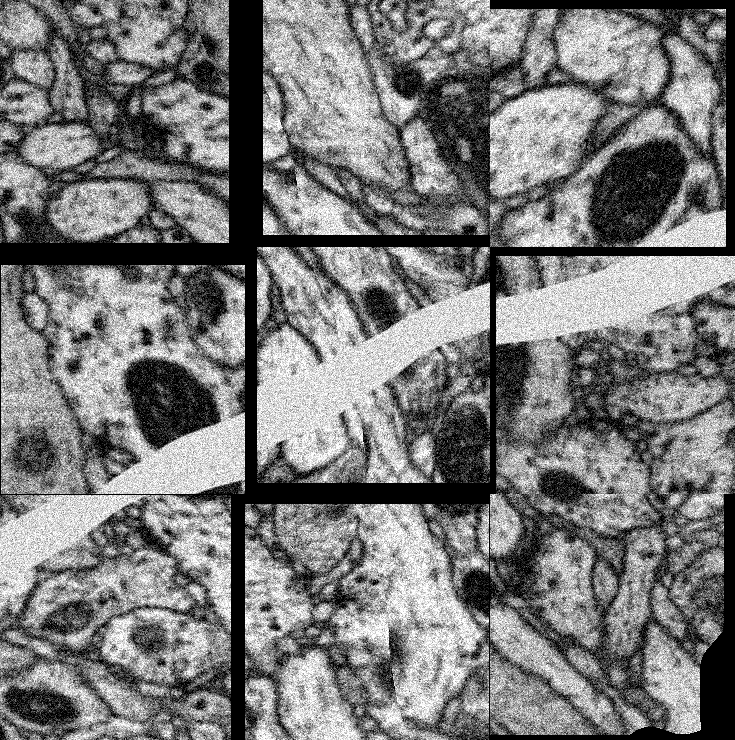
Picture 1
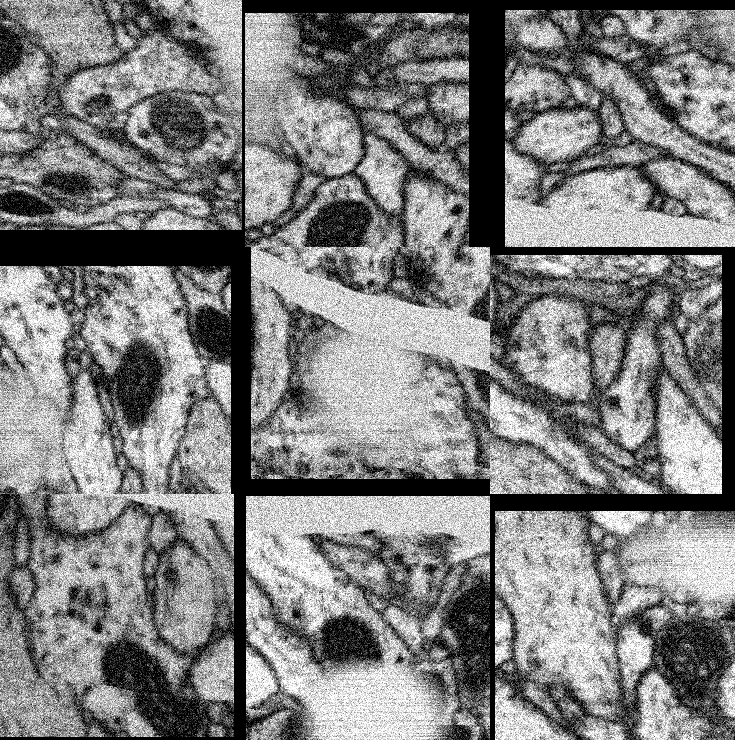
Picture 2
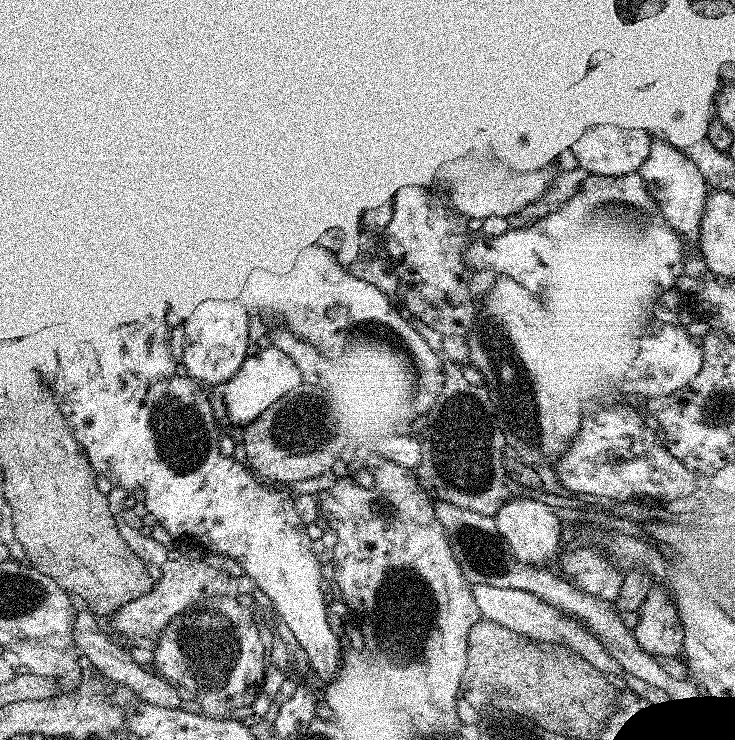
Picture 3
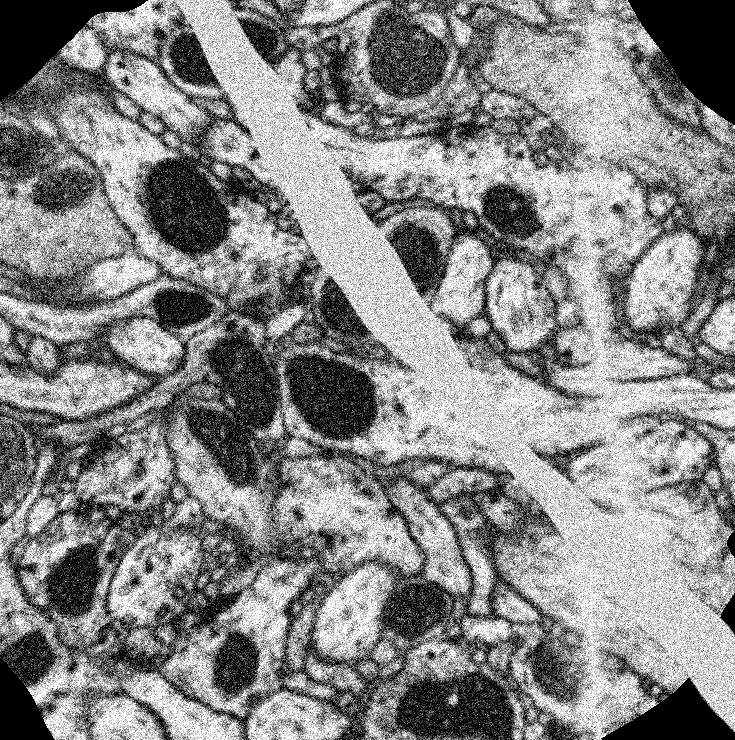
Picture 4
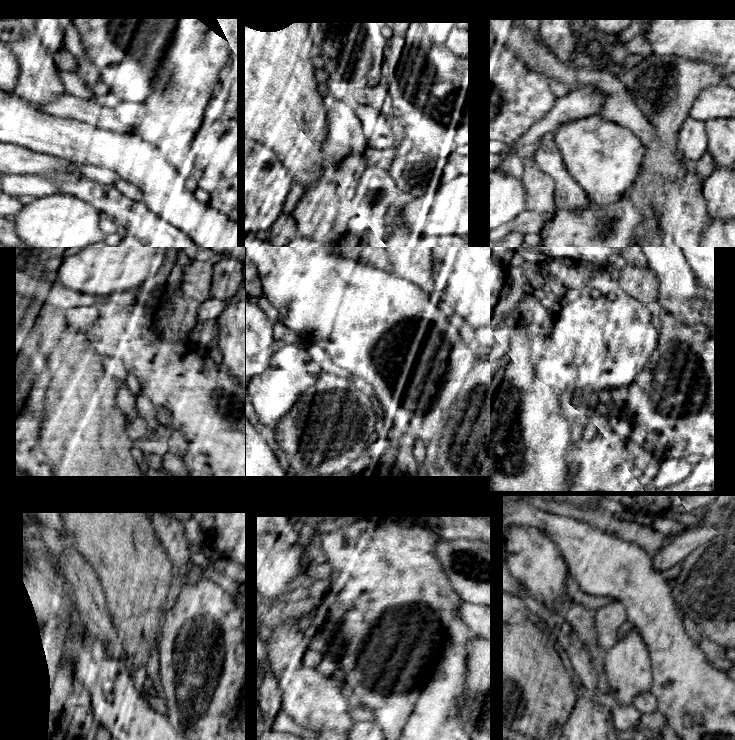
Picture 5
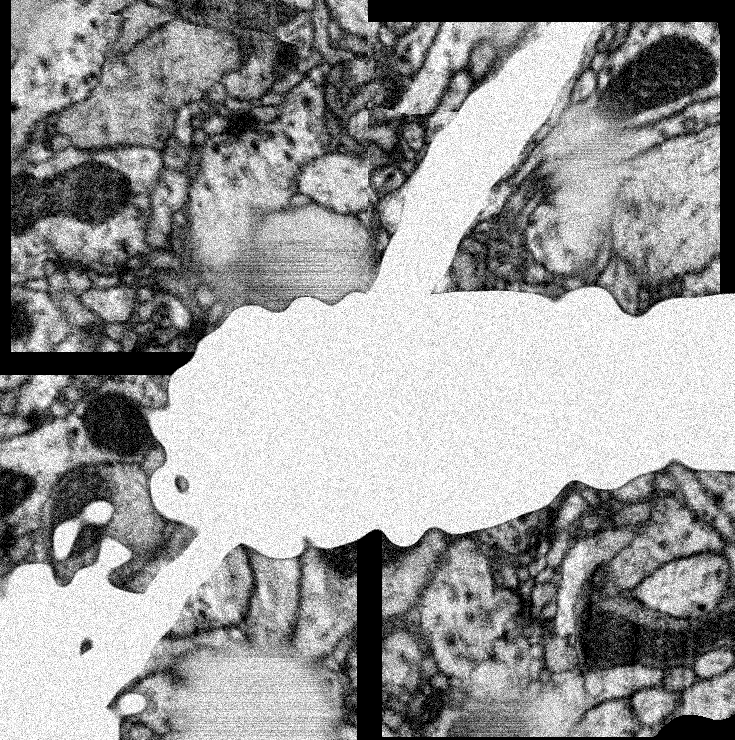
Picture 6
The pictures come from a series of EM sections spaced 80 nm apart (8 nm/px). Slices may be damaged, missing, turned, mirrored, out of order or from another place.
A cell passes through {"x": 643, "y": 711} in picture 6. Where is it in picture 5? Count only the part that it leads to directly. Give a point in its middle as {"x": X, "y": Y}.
{"x": 725, "y": 189}

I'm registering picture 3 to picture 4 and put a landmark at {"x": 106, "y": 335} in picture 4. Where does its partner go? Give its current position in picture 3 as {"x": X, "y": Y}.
{"x": 558, "y": 574}

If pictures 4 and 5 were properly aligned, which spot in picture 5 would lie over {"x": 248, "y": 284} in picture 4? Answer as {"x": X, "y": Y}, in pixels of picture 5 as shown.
{"x": 410, "y": 545}

